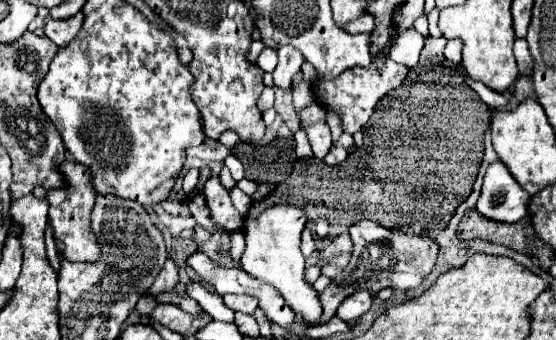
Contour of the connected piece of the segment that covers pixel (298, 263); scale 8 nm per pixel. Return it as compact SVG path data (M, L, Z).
M274 204L254 220L244 226L246 248L242 252L242 270L254 278L266 280L280 290L286 304L300 316L310 322L316 322L322 316L322 306L318 292L304 280L304 256L300 252L300 236L306 224L306 214L292 204Z

